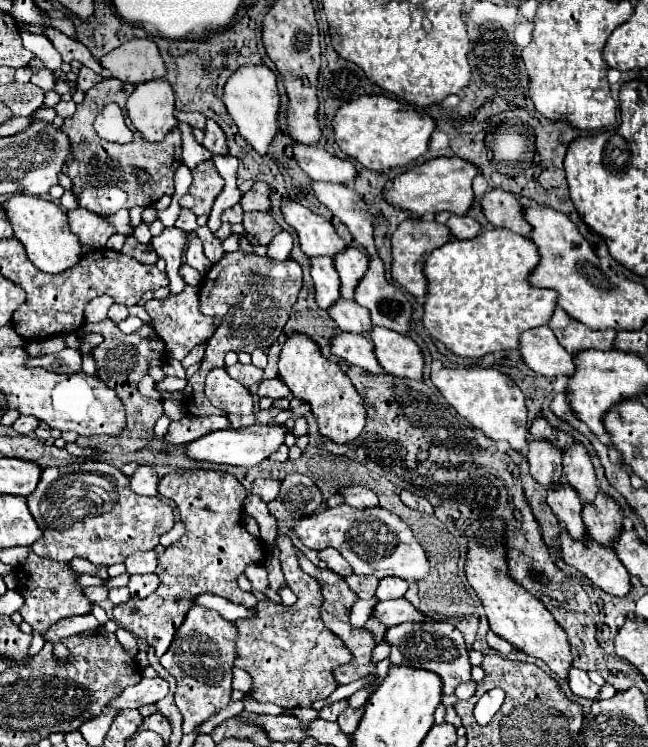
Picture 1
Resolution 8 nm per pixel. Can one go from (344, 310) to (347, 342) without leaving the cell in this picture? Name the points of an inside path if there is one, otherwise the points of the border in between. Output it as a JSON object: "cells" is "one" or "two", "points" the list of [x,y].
{"cells":"two","points":[[338,330],[347,333],[354,333],[357,335],[368,335]]}

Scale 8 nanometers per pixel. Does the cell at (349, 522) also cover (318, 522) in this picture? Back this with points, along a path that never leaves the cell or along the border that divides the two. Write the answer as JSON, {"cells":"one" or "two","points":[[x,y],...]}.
{"cells":"one","points":[[333,521]]}

